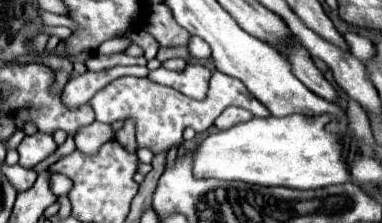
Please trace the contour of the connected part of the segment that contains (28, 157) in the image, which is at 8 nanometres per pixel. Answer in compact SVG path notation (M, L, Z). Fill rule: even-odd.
M37 132L35 136L25 136L17 150L19 150L19 156L21 156L19 164L23 168L35 168L39 162L49 158L57 150L57 144L55 144L53 136Z

